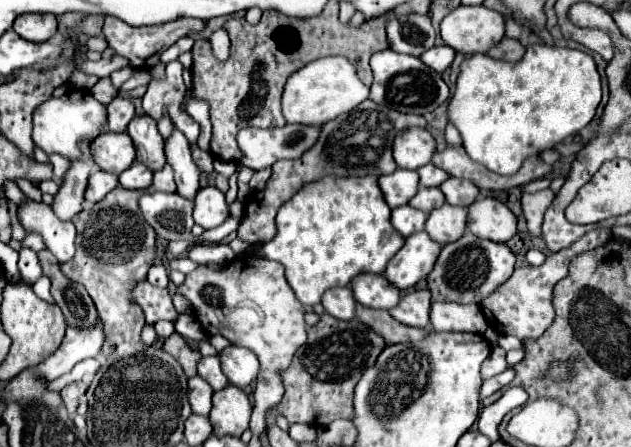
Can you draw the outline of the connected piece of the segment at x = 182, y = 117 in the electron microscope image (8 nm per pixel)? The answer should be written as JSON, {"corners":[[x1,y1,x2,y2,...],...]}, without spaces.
{"corners":[[172,61,166,65,164,79,160,79,160,81,152,79,148,83,148,91,142,97,142,107,144,107,146,115,150,115,156,121,160,121,164,117,164,113,168,113,170,121,194,145,200,135,200,127,188,113,182,111,184,91,186,91,186,85,182,81,182,63]]}

